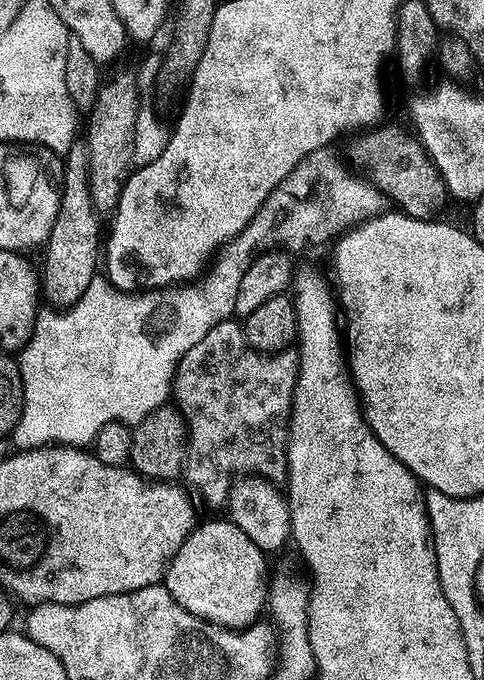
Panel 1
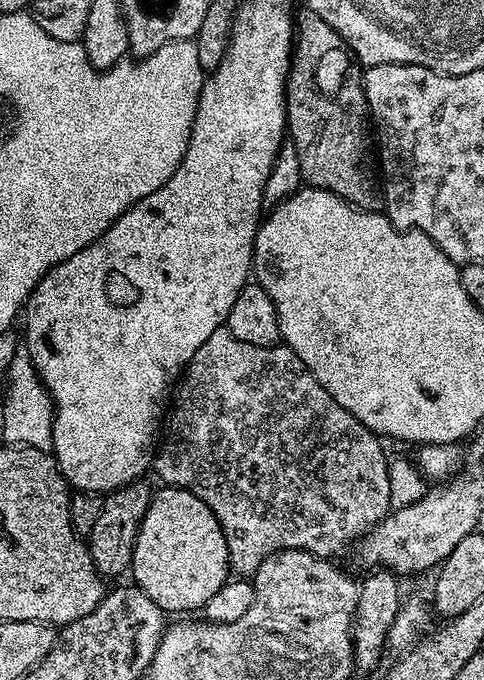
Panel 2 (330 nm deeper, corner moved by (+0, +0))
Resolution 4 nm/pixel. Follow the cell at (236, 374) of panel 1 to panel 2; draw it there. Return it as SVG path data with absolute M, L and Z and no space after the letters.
M228 327L214 330L202 346L198 346L194 358L186 365L182 372L182 379L179 381L180 389L176 397L171 397L170 411L166 416L166 427L162 432L162 439L158 444L158 451L154 456L154 473L160 479L161 485L169 488L185 488L194 498L202 498L206 506L218 518L218 526L222 526L222 534L226 538L226 550L228 551L229 569L237 577L255 577L258 566L266 558L270 558L276 552L287 548L300 548L303 552L309 552L315 556L325 558L336 558L339 552L344 552L348 547L368 535L376 524L381 524L385 516L392 508L390 502L390 474L388 473L389 453L384 453L381 437L370 431L354 414L342 410L338 402L310 374L310 370L287 346L250 346L250 342L238 342Z

